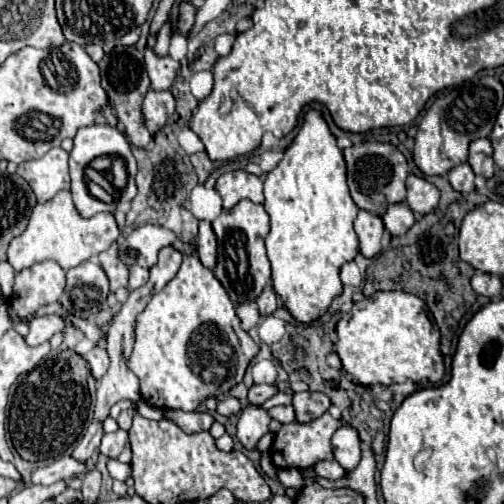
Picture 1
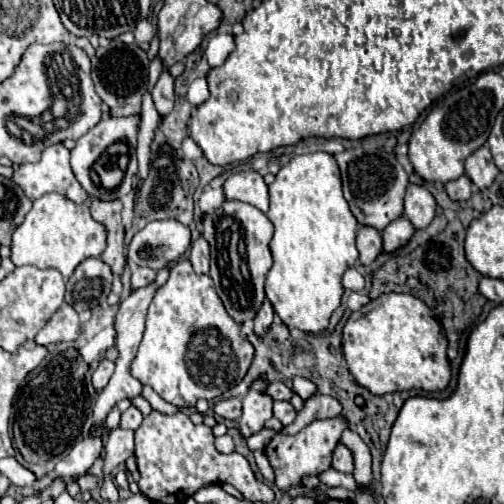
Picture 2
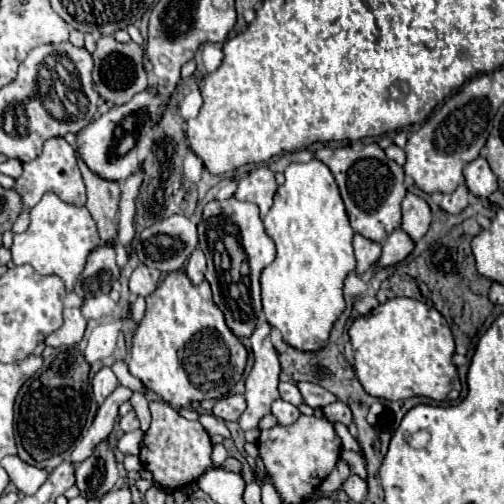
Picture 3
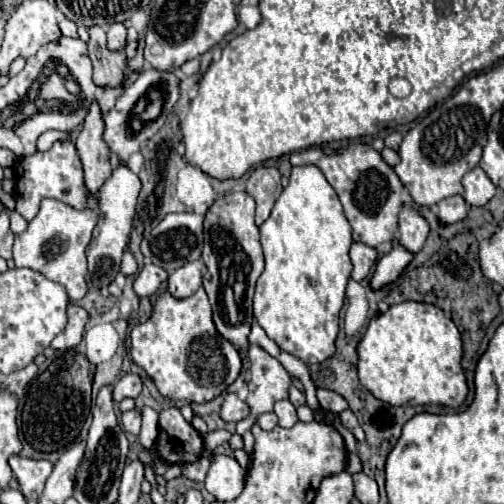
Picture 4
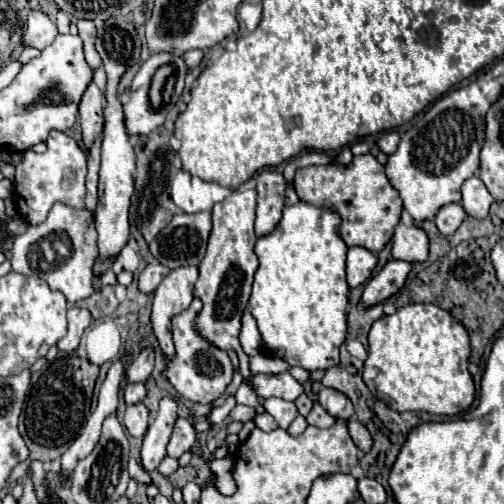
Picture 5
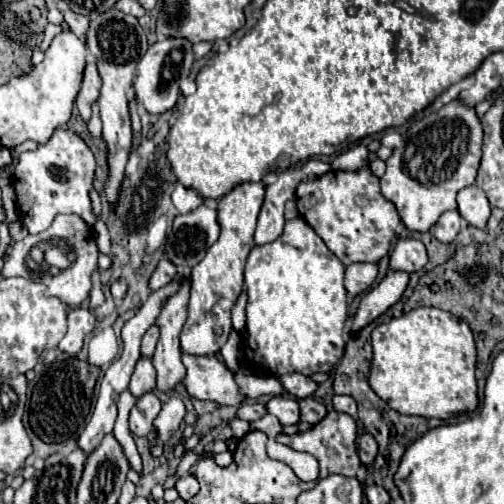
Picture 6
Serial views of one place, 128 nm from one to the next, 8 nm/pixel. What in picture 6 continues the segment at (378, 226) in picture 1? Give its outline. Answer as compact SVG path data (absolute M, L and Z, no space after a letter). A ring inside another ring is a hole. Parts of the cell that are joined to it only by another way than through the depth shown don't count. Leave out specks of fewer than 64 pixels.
M350 264L346 268L346 276L344 276L346 292L352 298L368 292L376 280L376 274L378 274L376 264Z

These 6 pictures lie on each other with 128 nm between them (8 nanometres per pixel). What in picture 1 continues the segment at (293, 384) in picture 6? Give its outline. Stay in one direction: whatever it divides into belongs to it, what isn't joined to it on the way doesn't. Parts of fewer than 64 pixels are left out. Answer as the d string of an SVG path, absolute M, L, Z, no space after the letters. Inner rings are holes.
M270 286L264 288L264 292L258 296L256 304L258 304L258 310L260 310L262 316L270 316L270 314L274 314L274 310L278 308L278 302L276 302L276 294L272 292ZM248 404L248 408L242 410L240 420L238 420L238 440L246 446L246 448L256 448L256 442L268 432L268 424L270 424L270 416L264 408L260 408L258 404Z

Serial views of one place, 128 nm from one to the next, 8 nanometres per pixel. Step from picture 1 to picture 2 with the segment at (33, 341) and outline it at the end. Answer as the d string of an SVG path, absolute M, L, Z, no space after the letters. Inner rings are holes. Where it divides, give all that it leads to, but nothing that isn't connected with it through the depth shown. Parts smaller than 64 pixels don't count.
M64 304L54 316L52 320L36 334L36 344L40 346L48 346L48 344L56 344L56 342L72 342L80 336L82 332L82 322L78 312Z

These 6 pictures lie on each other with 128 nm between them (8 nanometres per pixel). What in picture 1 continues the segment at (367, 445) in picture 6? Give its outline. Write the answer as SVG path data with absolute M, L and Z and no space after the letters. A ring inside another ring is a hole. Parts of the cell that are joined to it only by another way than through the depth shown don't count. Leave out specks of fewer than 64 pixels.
M298 392L294 394L294 410L296 410L296 422L308 424L316 418L320 418L330 408L330 398L322 392Z

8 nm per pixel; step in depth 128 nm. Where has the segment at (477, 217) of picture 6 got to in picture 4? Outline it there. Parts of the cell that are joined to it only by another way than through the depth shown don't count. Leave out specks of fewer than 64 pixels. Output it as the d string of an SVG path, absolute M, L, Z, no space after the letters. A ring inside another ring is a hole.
M480 166L470 170L462 178L462 186L464 186L466 204L476 206L476 208L486 206L496 196L496 186L488 180L488 176L484 174L484 170Z

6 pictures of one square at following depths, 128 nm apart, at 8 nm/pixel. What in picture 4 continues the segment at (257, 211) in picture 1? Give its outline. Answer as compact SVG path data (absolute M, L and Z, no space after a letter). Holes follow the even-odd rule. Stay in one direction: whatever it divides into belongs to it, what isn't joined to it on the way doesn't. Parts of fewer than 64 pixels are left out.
M230 192L218 198L204 220L204 250L202 260L206 264L206 274L202 286L208 294L212 306L212 320L216 330L224 340L238 348L244 356L248 354L248 332L254 320L252 316L252 296L258 276L264 270L264 256L258 238L258 226L254 224L256 202L248 192Z

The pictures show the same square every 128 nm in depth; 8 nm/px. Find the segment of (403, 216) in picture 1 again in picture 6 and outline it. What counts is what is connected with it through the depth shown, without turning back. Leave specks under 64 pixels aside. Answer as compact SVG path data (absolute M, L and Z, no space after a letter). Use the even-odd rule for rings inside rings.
M388 272L386 278L378 286L368 290L362 296L360 308L354 316L352 336L358 336L362 328L366 328L370 322L374 322L378 316L382 316L390 306L394 306L402 298L406 286L408 286L406 272Z

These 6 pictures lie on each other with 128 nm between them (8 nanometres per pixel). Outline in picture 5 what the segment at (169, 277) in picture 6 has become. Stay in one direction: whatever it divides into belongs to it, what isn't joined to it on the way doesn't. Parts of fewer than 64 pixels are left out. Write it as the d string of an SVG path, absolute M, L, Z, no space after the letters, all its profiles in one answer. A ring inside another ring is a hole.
M152 262L152 264L148 264L142 270L140 280L138 280L138 288L150 296L158 288L158 284L162 282L162 278L168 276L168 274L170 274L170 268L168 266L164 266L160 262Z

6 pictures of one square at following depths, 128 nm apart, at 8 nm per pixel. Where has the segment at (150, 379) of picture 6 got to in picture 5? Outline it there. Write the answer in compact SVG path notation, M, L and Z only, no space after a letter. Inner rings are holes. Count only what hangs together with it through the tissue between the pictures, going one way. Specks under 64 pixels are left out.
M136 382L136 384L126 384L124 388L124 400L126 404L136 404L142 402L146 396L146 382Z

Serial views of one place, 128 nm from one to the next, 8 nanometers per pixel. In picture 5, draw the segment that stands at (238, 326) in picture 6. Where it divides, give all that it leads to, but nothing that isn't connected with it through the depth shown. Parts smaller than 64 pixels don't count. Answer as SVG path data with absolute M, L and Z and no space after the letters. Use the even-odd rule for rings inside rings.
M244 310L242 316L242 330L240 330L240 346L248 356L254 356L260 352L262 348L262 340L260 340L260 332L256 328L256 320L252 318L252 314L248 310Z

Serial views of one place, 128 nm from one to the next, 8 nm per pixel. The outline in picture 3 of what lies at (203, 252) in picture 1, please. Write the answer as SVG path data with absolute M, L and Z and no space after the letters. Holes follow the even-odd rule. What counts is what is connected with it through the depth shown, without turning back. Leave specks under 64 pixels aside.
M196 250L186 266L184 266L184 272L188 276L188 280L192 280L192 284L202 284L204 282L204 272L206 272L206 258L202 254L202 250Z

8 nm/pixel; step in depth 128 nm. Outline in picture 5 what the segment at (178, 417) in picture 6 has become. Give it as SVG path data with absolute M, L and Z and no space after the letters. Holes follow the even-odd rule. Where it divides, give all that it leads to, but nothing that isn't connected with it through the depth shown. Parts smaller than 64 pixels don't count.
M164 396L160 400L160 410L158 410L156 418L150 422L148 432L144 436L142 454L140 454L140 462L142 462L144 470L156 470L156 466L166 456L166 446L168 446L174 422L178 418L176 412L178 412L176 400L170 396Z

